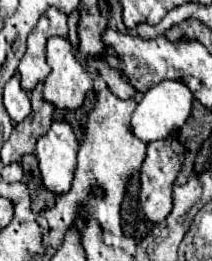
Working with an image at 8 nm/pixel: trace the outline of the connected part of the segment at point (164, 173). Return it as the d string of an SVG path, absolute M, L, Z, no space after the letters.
M167 137L161 141L153 141L147 145L147 157L141 167L141 193L139 193L139 203L145 213L145 217L151 223L161 223L167 219L171 213L173 201L171 201L171 187L173 181L183 165L183 145L175 137Z

